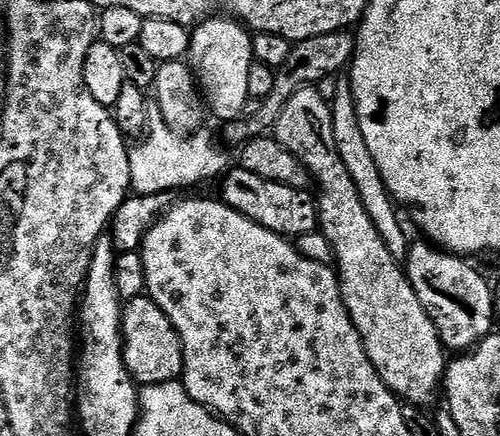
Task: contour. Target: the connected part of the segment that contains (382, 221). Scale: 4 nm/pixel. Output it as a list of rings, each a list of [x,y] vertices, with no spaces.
[[[350,78],[339,79],[337,97],[333,104],[333,137],[337,141],[337,153],[341,153],[341,161],[345,161],[345,169],[349,169],[349,177],[353,177],[353,185],[357,185],[357,193],[361,193],[361,205],[365,205],[365,213],[377,225],[377,233],[381,233],[381,241],[385,241],[385,249],[393,253],[393,257],[403,261],[408,258],[412,240],[407,239],[407,231],[399,220],[397,204],[392,199],[385,181],[381,177],[381,169],[377,169],[377,161],[373,161],[373,153],[369,153],[369,144],[365,142],[365,133],[361,133],[361,121],[357,117],[355,98]]]

